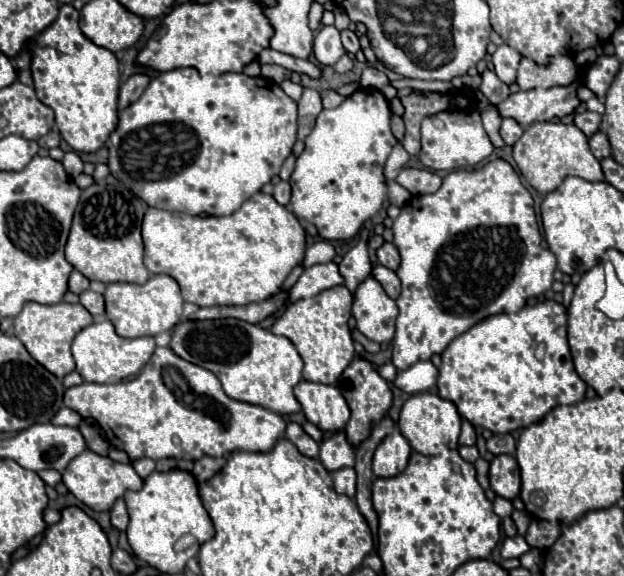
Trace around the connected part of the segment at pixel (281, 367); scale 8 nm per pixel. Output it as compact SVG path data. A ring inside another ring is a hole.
M236 318L182 320L172 328L170 350L216 374L224 392L234 400L258 404L278 414L300 410L300 402L292 390L302 380L302 360L286 336L276 336L258 324Z

